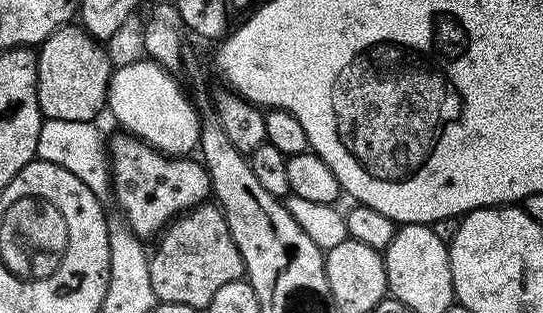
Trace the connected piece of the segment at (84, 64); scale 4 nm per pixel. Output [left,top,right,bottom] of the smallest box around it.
[38,25,107,123]

